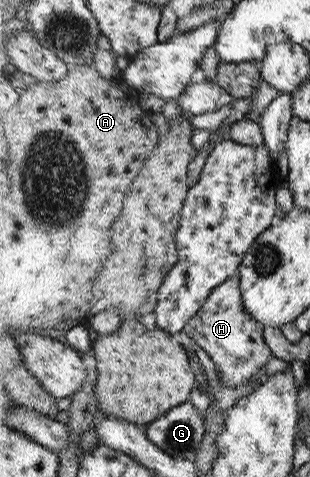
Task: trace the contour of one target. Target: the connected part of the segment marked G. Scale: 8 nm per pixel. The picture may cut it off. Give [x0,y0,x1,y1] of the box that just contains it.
[146,401,208,461]

